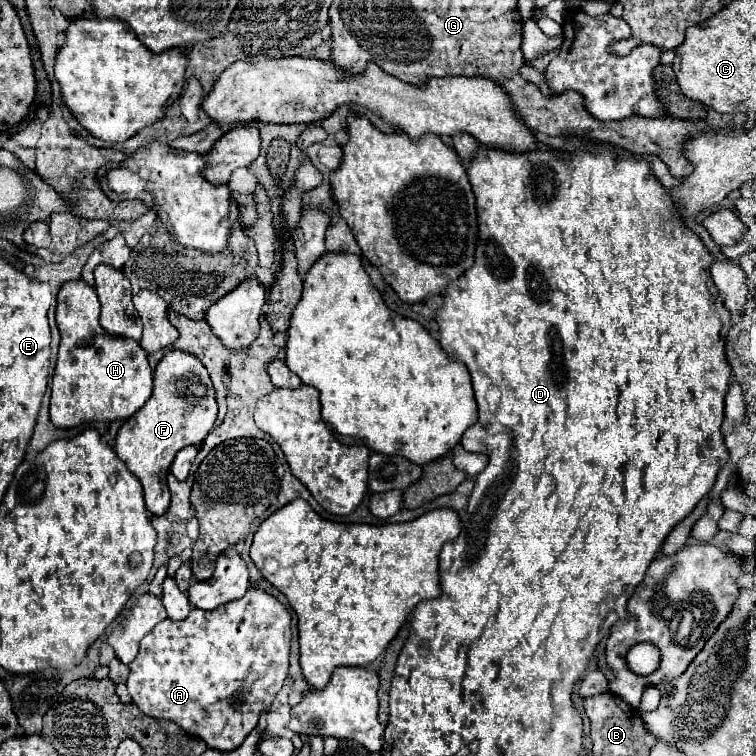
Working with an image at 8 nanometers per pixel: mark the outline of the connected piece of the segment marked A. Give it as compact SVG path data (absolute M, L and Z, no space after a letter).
M250 587L242 599L220 605L214 611L192 609L182 621L164 619L140 643L140 653L128 665L130 677L126 687L132 703L140 713L156 717L156 721L172 721L186 733L206 741L210 749L234 751L258 725L258 717L270 707L288 675L290 655L290 613L272 595Z

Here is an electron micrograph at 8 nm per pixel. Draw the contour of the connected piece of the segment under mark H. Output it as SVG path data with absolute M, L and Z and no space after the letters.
M82 279L68 281L58 293L56 323L62 335L52 377L50 419L58 429L72 429L90 421L118 421L132 417L152 395L152 369L138 341L120 343L99 322L96 291Z

